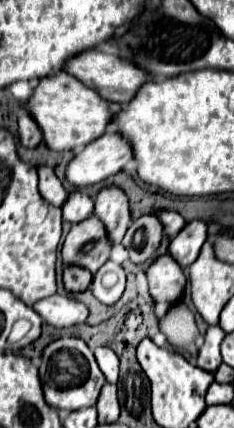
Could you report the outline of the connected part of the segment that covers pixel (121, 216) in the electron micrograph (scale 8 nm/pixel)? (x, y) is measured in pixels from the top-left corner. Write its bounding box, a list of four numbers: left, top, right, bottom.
[95,186,131,246]

